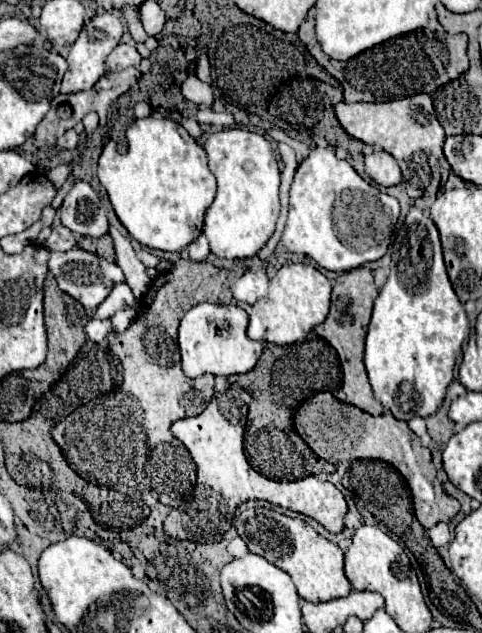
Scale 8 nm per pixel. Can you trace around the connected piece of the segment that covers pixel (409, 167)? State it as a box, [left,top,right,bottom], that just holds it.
[335,93,445,197]

